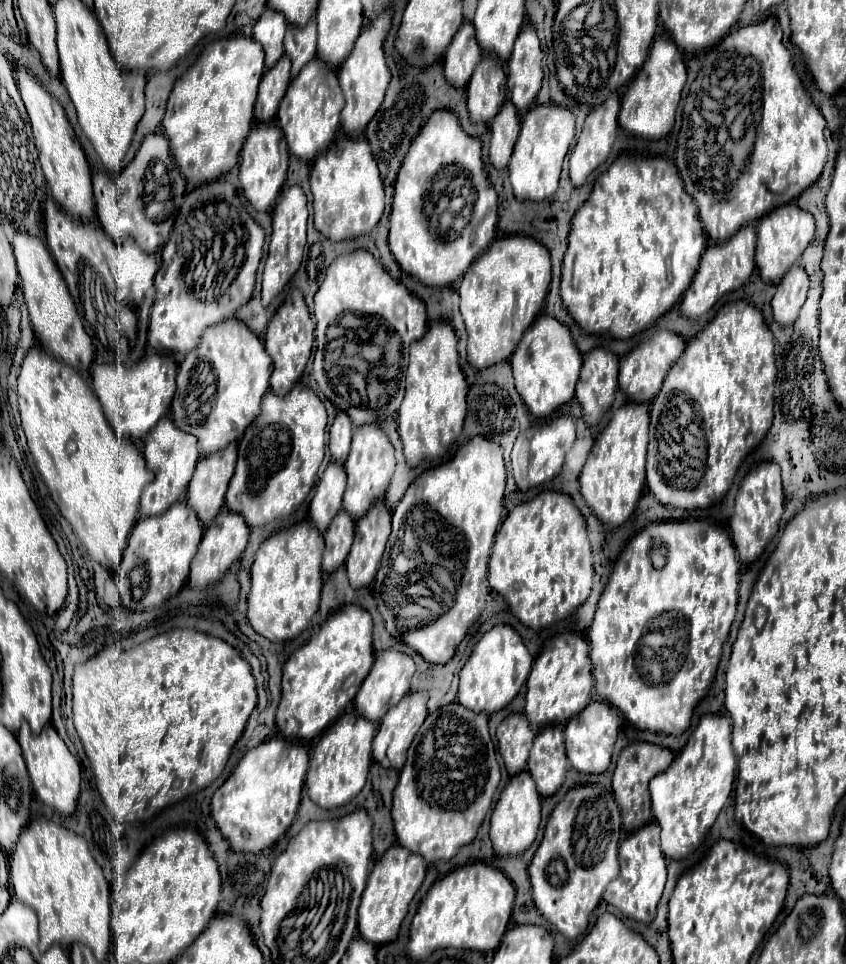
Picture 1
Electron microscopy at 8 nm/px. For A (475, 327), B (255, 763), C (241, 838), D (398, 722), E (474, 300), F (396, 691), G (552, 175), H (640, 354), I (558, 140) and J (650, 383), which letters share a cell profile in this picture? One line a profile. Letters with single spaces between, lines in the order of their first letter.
A E
B C
D
F
G I
H J

